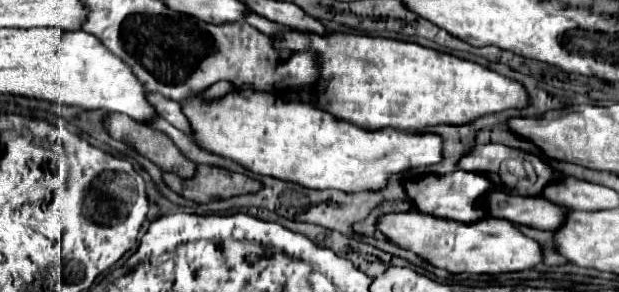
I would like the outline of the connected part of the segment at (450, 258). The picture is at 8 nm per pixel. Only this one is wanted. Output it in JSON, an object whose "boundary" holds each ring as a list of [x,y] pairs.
{"boundary":[[[417,211],[387,213],[377,219],[377,229],[397,247],[413,251],[423,257],[429,265],[445,269],[449,273],[507,273],[523,271],[541,263],[539,245],[517,231],[517,227],[503,219],[483,217],[475,223],[457,223],[423,215]]]}

